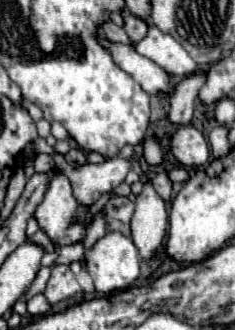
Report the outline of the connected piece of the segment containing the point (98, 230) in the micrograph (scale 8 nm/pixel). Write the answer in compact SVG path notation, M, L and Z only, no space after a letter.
M99 214L97 220L95 220L95 224L93 224L93 226L89 228L89 232L87 232L87 238L85 238L85 242L83 242L83 248L85 248L85 250L93 248L93 244L95 244L101 236L105 236L105 220L103 220L103 216Z

